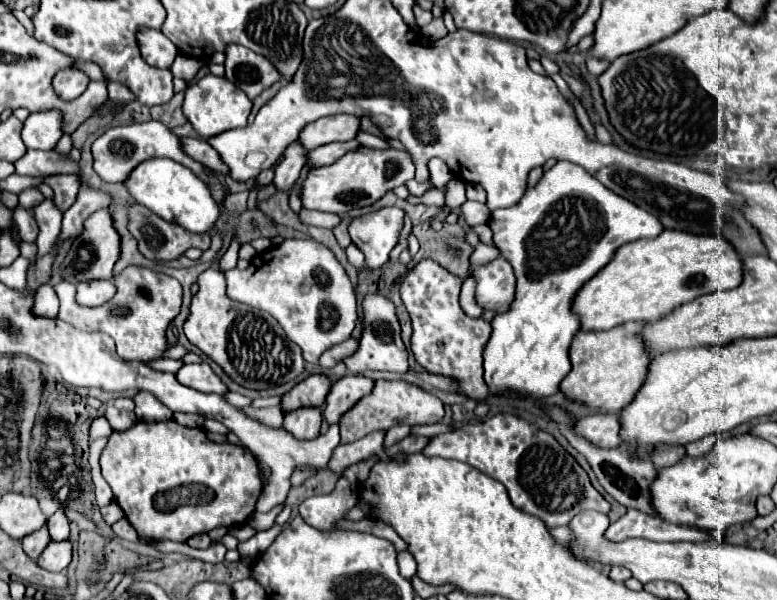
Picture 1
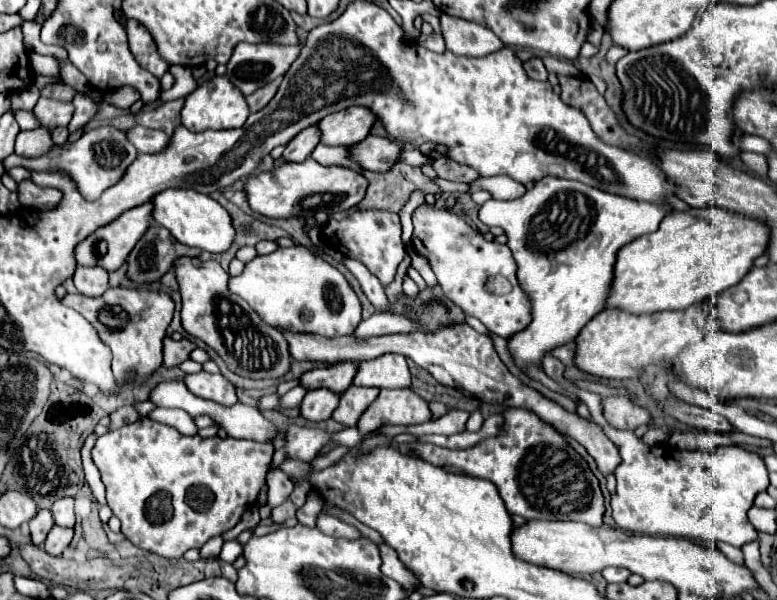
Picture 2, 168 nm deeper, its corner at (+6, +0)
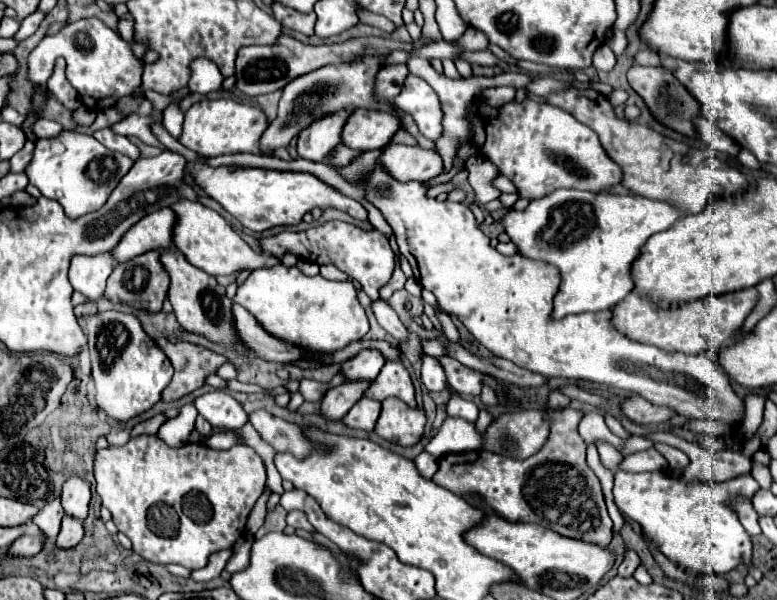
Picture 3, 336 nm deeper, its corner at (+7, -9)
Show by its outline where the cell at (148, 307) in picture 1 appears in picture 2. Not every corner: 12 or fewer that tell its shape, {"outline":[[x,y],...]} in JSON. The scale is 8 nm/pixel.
{"outline":[[165,290],[65,294],[113,352],[113,374],[161,362],[175,302]]}

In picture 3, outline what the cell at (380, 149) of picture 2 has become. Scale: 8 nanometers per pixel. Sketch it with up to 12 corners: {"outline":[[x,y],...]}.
{"outline":[[388,145],[380,163],[402,181],[444,173],[442,157],[420,145]]}

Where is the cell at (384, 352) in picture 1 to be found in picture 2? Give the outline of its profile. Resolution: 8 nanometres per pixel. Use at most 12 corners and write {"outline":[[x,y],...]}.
{"outline":[[381,354],[359,362],[353,384],[407,388],[407,360]]}

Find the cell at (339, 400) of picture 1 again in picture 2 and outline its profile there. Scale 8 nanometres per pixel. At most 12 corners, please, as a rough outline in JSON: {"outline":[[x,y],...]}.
{"outline":[[349,386],[333,420],[355,426],[379,388]]}

